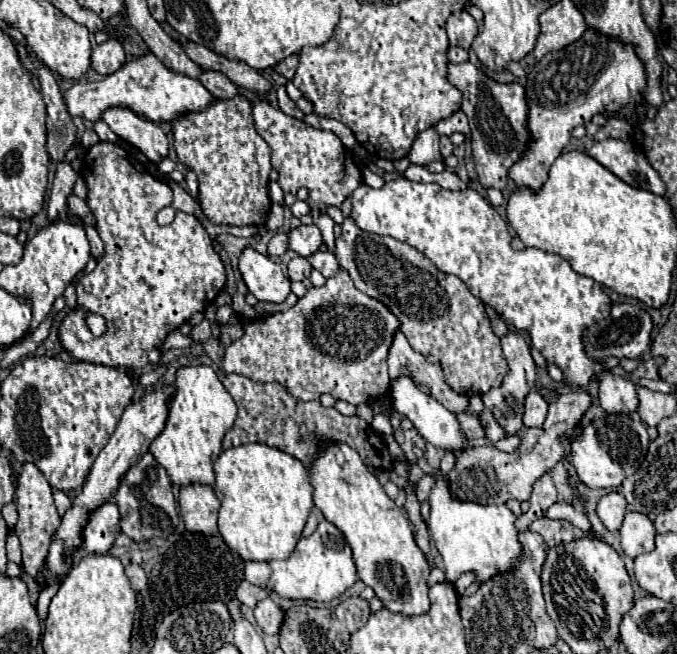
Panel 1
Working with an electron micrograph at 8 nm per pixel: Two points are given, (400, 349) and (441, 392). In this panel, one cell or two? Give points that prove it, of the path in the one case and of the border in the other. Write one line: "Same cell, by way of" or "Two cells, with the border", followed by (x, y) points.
Same cell, by way of (409, 355)

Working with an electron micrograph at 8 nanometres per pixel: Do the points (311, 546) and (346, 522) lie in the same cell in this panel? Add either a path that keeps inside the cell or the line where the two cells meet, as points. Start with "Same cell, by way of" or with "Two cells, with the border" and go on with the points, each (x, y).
Two cells, with the border (325, 520), (333, 523), (344, 534), (348, 545), (352, 548), (359, 579)

